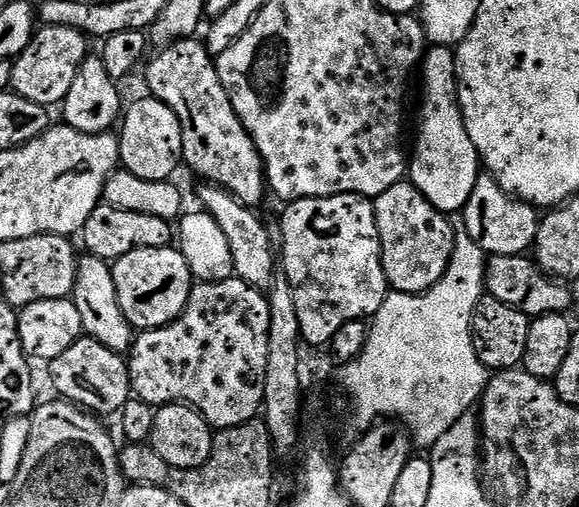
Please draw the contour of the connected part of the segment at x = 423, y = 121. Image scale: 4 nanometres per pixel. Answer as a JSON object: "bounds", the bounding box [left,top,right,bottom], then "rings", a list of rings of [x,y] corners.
{"bounds":[410,45,482,213],"rings":[[[432,45],[427,48],[426,54],[422,60],[422,75],[424,71],[424,108],[420,111],[420,128],[416,131],[416,148],[410,151],[410,182],[426,197],[426,201],[430,201],[430,205],[434,205],[438,210],[445,213],[463,212],[466,201],[470,201],[470,193],[474,193],[474,185],[478,181],[478,177],[482,173],[482,164],[480,155],[474,149],[474,141],[470,141],[470,133],[466,133],[466,125],[464,118],[460,112],[460,101],[456,97],[456,53],[451,47],[442,47]]]}

